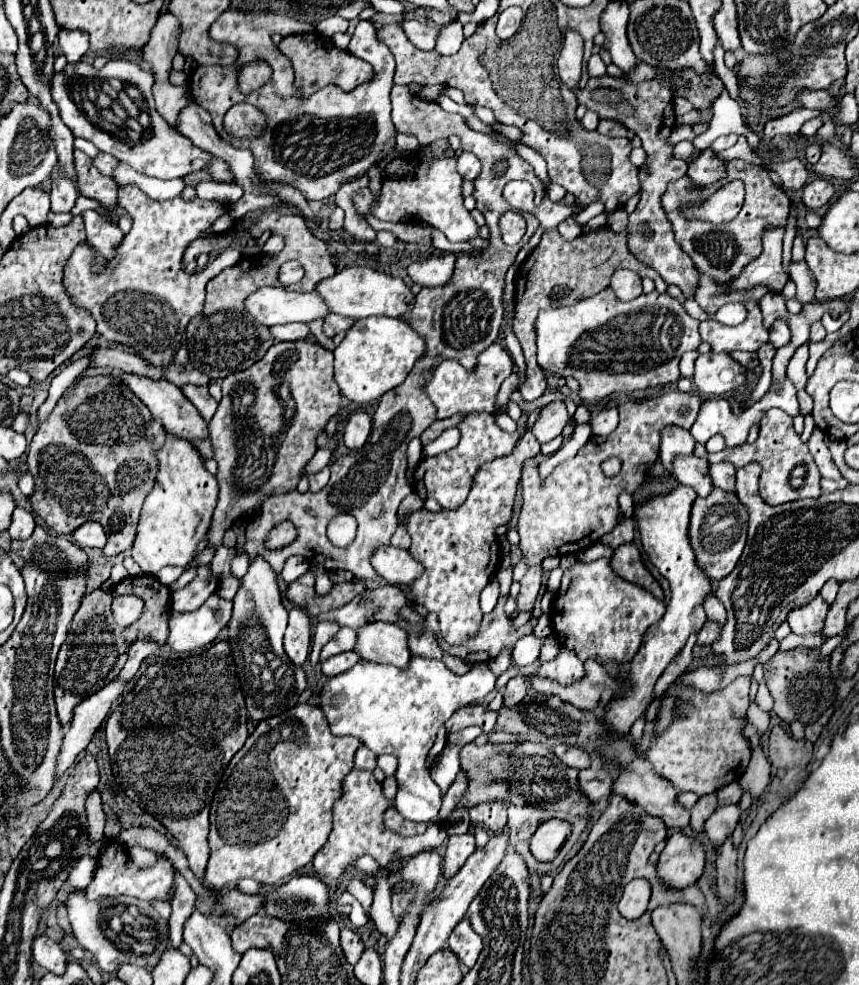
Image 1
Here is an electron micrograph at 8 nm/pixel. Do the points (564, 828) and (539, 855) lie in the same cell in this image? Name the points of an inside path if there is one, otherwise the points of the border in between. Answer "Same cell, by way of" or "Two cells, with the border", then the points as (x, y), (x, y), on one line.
Same cell, by way of (548, 840)

